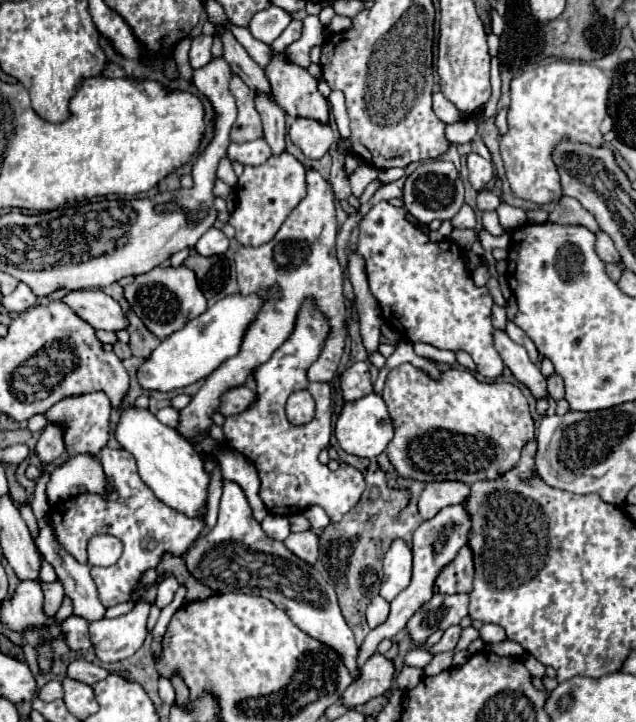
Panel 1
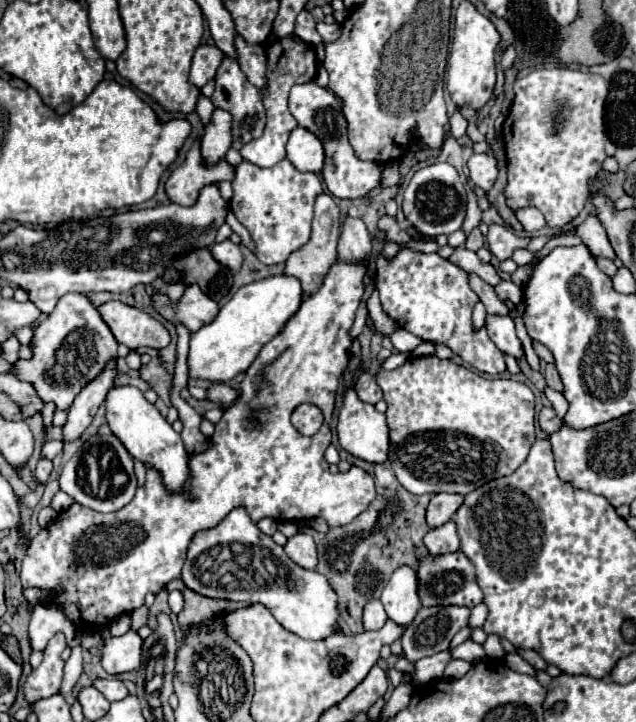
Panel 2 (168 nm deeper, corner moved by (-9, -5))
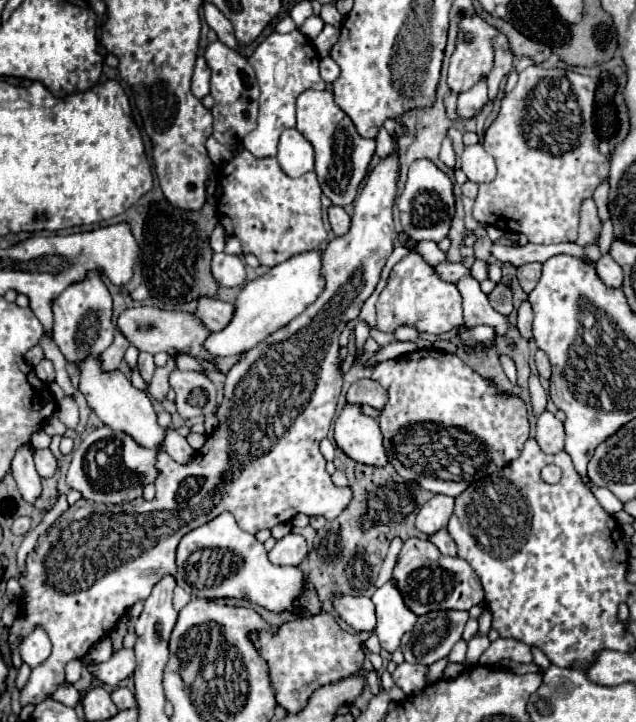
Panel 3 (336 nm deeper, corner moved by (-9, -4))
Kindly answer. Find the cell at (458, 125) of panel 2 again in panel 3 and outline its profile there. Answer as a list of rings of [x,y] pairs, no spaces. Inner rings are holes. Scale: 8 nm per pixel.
[[[449,137],[443,141],[443,147],[441,147],[441,155],[439,155],[439,159],[441,159],[447,167],[455,167],[455,151],[453,151],[453,143],[451,143]]]

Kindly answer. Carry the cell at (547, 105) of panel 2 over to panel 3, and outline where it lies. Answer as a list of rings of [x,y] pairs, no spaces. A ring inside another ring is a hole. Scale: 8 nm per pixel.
[[[531,65],[525,71],[519,73],[519,81],[515,85],[515,89],[503,97],[501,101],[501,113],[499,117],[493,121],[493,125],[487,129],[485,133],[485,151],[495,159],[497,163],[497,177],[491,183],[481,183],[479,185],[479,195],[475,199],[475,207],[473,207],[473,217],[479,223],[489,223],[489,225],[497,225],[503,231],[515,231],[515,233],[523,233],[527,235],[527,239],[531,243],[543,245],[543,243],[561,243],[561,241],[575,241],[577,239],[577,225],[579,225],[579,207],[581,201],[589,199],[595,191],[595,187],[609,175],[609,159],[605,155],[599,153],[599,139],[595,135],[593,129],[593,105],[595,105],[595,91],[597,91],[597,81],[593,77],[585,77],[579,75],[575,71],[569,69],[545,69],[541,65]]]

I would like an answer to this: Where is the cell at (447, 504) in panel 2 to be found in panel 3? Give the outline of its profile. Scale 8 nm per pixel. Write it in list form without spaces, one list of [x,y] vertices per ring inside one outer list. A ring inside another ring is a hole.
[[[435,495],[433,499],[429,499],[417,513],[417,521],[415,521],[417,529],[427,535],[433,535],[439,529],[447,527],[449,517],[453,513],[453,505],[455,505],[455,499],[447,495]]]

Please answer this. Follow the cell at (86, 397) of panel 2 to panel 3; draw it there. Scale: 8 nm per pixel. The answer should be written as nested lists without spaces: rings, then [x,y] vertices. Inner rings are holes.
[[[117,331],[113,345],[111,345],[109,349],[105,349],[103,355],[101,355],[101,369],[105,369],[105,371],[119,369],[119,363],[121,363],[121,359],[123,359],[127,347],[129,347],[129,341]]]

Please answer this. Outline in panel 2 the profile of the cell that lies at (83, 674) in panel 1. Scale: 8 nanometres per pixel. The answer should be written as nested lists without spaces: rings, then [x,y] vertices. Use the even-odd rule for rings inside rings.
[[[111,678],[111,680],[95,680],[93,686],[95,686],[109,702],[117,702],[117,700],[123,700],[123,698],[127,696],[125,684],[123,684],[121,680],[115,680],[115,678]]]

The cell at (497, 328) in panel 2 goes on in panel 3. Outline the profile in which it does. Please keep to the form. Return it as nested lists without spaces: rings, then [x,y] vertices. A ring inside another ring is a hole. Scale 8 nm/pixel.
[[[471,275],[463,277],[457,283],[457,289],[463,297],[463,317],[465,317],[465,325],[489,325],[495,329],[495,335],[503,337],[507,335],[511,323],[505,315],[497,313],[489,301],[487,295],[479,289],[479,281],[475,281]]]

